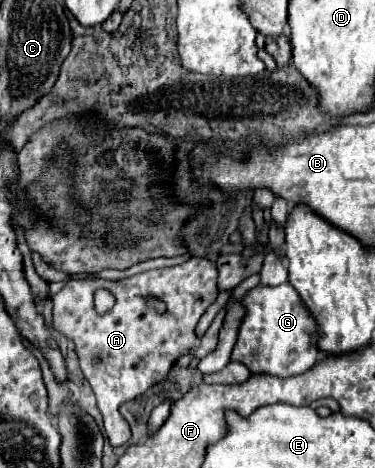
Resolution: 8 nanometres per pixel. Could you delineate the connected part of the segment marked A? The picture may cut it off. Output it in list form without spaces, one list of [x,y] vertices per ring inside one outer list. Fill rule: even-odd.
[[[190,258],[184,264],[148,270],[120,282],[70,280],[56,296],[52,296],[52,326],[76,344],[82,374],[96,394],[98,408],[104,416],[104,430],[114,448],[124,446],[130,440],[128,422],[118,412],[120,404],[144,394],[150,386],[166,378],[170,366],[174,366],[180,356],[192,354],[200,360],[218,346],[218,330],[224,320],[224,310],[216,314],[204,336],[196,336],[196,324],[200,316],[210,304],[216,302],[216,280],[218,270],[214,262],[208,258]],[[98,288],[110,290],[116,296],[116,304],[106,316],[98,316],[94,310],[92,300]],[[144,296],[162,298],[166,302],[166,312],[156,314],[154,310],[144,310]]]

